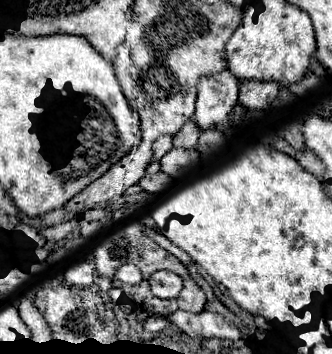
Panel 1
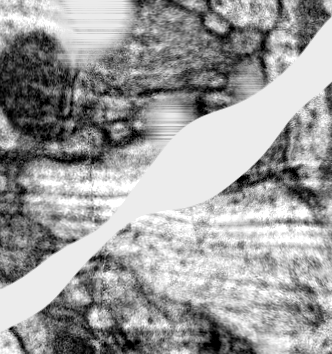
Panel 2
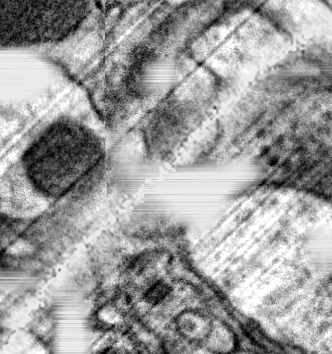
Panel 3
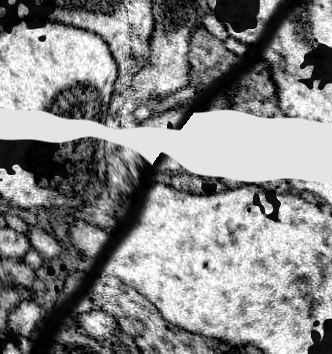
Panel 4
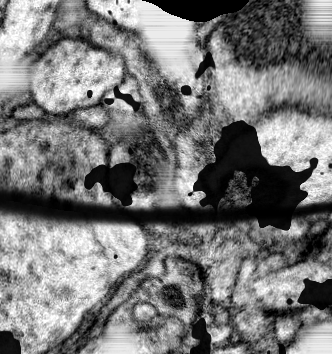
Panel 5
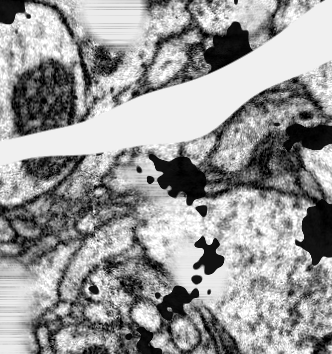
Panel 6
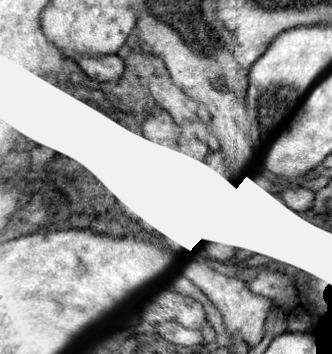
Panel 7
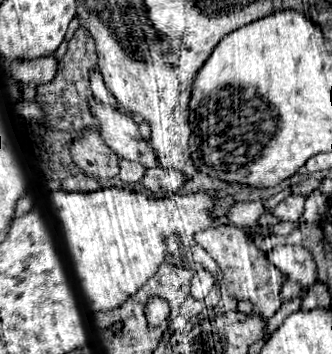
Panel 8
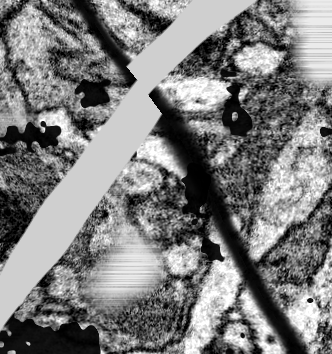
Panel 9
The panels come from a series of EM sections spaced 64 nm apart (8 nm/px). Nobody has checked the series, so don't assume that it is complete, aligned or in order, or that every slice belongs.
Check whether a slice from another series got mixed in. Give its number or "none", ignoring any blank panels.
9

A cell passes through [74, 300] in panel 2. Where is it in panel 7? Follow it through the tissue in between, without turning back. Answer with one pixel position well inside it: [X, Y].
[189, 309]

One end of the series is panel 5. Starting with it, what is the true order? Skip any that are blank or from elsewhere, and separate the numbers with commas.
5, 3, 1, 6, 7, 8, 4, 2

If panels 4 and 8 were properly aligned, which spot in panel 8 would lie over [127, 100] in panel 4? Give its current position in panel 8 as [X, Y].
[167, 112]

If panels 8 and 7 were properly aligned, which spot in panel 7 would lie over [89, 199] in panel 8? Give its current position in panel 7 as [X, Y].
[120, 243]

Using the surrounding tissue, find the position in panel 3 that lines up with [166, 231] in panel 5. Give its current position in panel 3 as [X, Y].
[169, 224]

